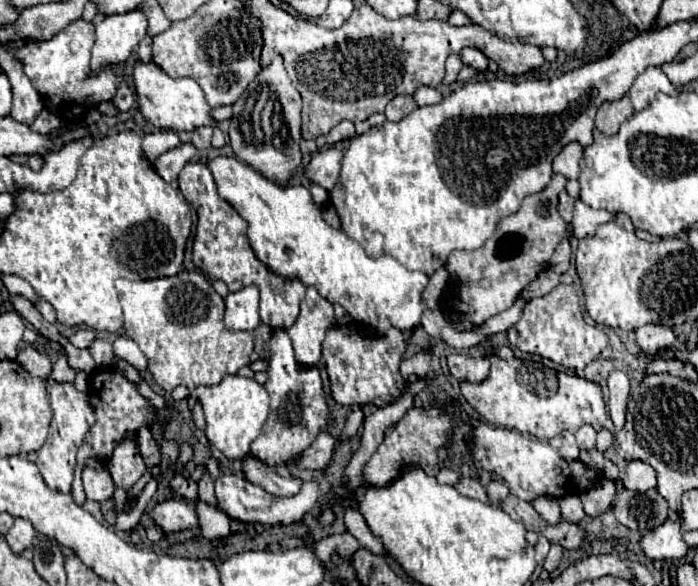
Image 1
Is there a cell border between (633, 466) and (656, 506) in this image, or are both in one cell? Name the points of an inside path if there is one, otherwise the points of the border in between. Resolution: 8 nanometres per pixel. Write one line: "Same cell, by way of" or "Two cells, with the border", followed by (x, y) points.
Two cells, with the border (622, 488), (626, 488), (630, 491), (640, 493), (645, 493), (646, 491), (648, 491), (648, 489), (656, 488)

